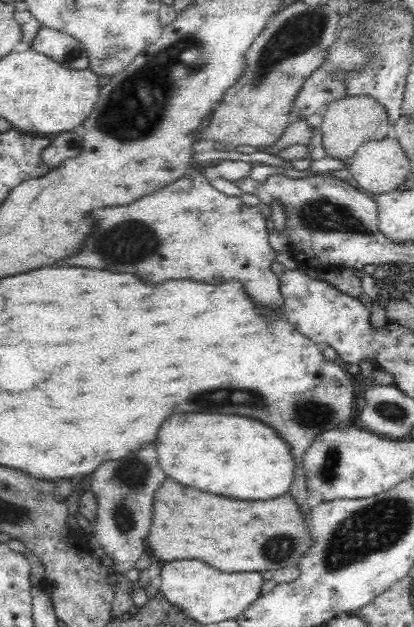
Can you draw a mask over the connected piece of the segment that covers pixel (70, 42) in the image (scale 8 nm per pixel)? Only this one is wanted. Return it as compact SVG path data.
M46 26L38 27L30 50L43 53L68 69L83 70L88 67L88 54L80 41Z

